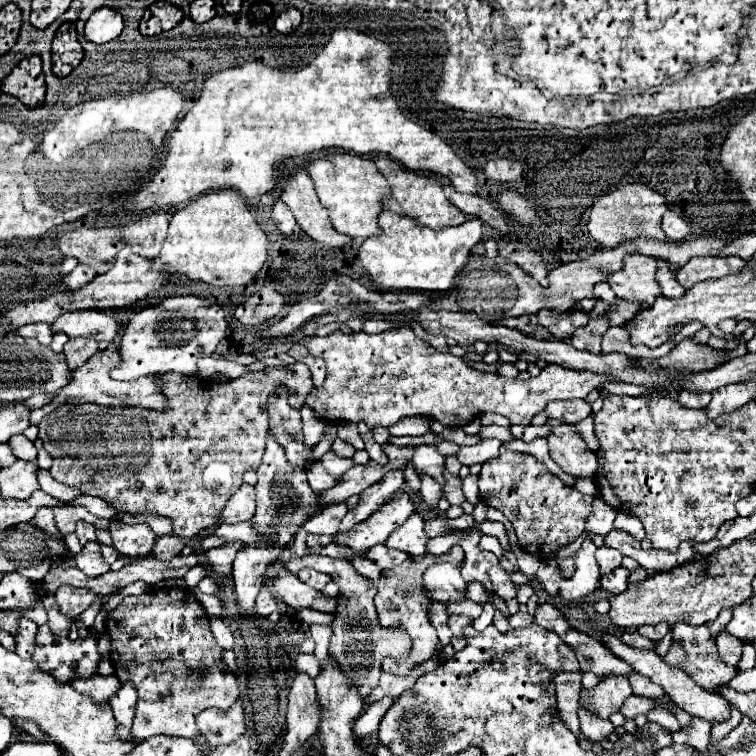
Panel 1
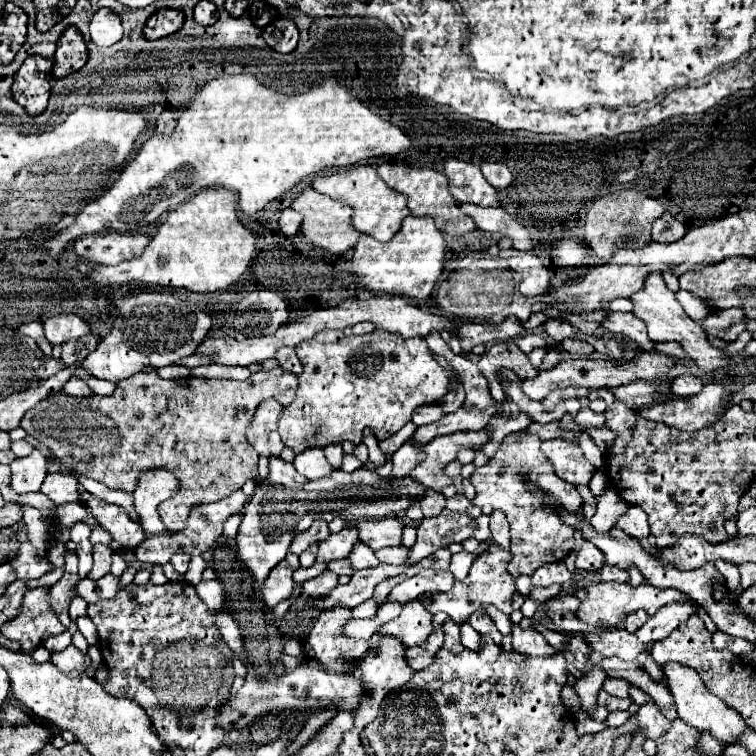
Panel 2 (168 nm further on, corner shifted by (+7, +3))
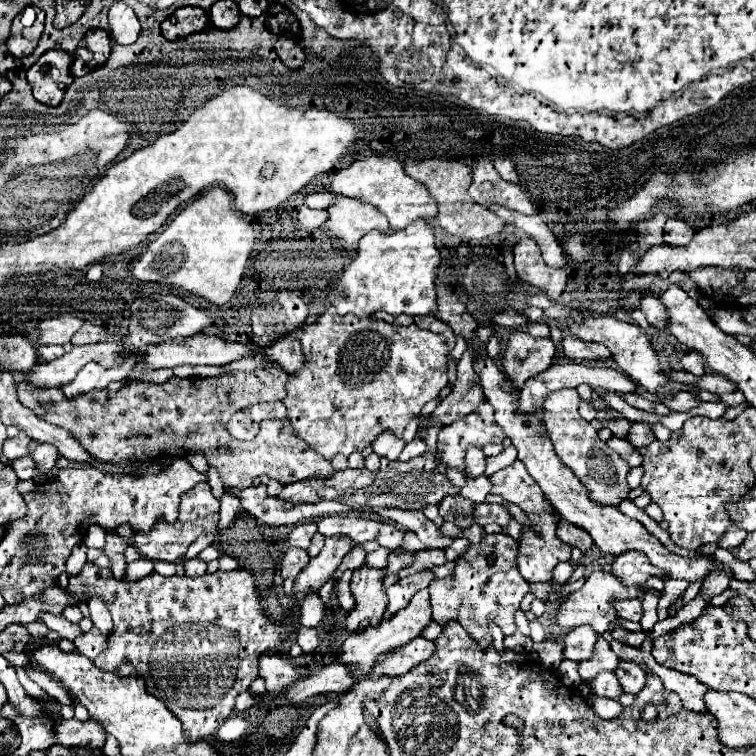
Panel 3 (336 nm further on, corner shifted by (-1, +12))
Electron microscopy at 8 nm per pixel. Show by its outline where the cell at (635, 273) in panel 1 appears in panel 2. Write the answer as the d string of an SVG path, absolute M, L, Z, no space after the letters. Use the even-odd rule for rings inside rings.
M649 273L643 281L643 289L639 289L637 293L631 295L631 303L633 303L633 315L645 321L645 325L649 329L649 339L653 339L653 341L679 341L683 345L683 349L689 353L689 357L705 373L711 373L715 369L727 369L729 373L735 373L729 357L723 355L719 349L713 349L707 343L705 331L689 315L685 315L683 307L673 297L673 291L667 289L661 273Z

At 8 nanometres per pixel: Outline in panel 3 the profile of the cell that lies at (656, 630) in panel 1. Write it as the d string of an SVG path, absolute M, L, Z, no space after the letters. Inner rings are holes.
M633 598L633 600L617 600L613 604L615 612L625 618L625 620L633 620L633 622L639 622L641 616L643 616L643 608L641 608L641 600Z

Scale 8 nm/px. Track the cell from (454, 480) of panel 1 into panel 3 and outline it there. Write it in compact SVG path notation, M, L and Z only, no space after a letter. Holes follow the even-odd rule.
M471 446L467 450L465 462L467 462L467 470L465 472L469 476L479 476L479 474L485 472L485 454L483 454L483 450L479 446Z

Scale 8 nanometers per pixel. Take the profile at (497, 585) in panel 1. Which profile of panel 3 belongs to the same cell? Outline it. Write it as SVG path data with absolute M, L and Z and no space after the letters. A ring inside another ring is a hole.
M487 534L479 544L471 544L469 550L455 560L451 576L429 584L433 622L447 626L447 622L457 620L481 650L489 650L493 644L487 622L497 624L505 636L511 636L513 630L517 630L515 612L519 610L519 602L529 592L529 584L517 568L517 546L509 534Z

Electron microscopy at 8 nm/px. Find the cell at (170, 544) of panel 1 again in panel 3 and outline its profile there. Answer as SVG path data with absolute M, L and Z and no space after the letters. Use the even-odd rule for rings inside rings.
M197 484L189 492L181 496L179 504L179 516L171 524L165 518L157 518L155 526L147 534L135 534L135 546L137 550L149 558L149 560L163 560L163 562L177 562L185 556L187 548L201 536L201 534L217 534L217 522L219 522L219 500L211 494L209 484Z

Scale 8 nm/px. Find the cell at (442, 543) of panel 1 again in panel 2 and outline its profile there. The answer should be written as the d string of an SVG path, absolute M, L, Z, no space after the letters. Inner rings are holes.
M387 547L387 549L380 549L377 551L377 557L383 563L391 563L391 565L401 565L409 559L411 555L411 547Z

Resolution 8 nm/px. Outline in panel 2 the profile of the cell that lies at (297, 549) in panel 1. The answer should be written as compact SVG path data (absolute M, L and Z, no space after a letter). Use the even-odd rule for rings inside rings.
M287 553L287 557L283 561L279 561L279 565L275 565L275 569L271 569L269 577L263 583L261 595L263 595L263 603L267 607L275 607L277 603L281 603L283 599L287 599L291 595L293 589L293 571L299 567L299 557L295 553Z

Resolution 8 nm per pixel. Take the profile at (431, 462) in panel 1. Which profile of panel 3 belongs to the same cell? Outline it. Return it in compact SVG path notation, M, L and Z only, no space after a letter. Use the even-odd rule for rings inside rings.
M485 400L477 412L465 416L463 420L455 420L439 432L439 450L443 456L439 458L441 464L463 470L465 468L465 450L469 444L485 446L485 444L499 444L503 442L505 432L495 424L493 408Z

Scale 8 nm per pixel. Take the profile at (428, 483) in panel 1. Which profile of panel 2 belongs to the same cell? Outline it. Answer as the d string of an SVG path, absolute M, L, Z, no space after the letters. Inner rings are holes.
M427 489L427 493L423 493L419 505L421 505L425 517L433 517L433 515L439 515L445 509L445 497L437 491Z

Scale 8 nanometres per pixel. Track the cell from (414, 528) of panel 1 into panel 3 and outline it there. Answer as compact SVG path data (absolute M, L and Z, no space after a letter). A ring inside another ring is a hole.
M335 514L315 520L317 530L323 536L349 536L355 542L369 542L375 540L379 534L381 522L375 522L371 518L363 516L351 516L351 514Z

